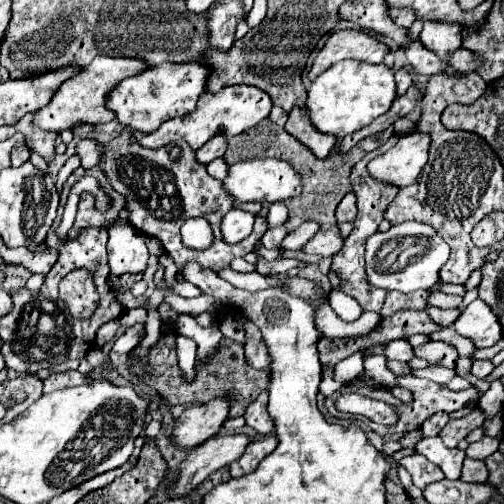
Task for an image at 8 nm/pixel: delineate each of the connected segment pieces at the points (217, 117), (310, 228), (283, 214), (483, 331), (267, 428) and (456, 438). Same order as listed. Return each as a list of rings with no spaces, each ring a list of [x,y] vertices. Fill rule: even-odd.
[[[226,86],[220,92],[204,92],[202,100],[198,100],[198,108],[184,118],[172,118],[164,122],[156,132],[152,134],[140,134],[138,142],[146,148],[162,148],[166,144],[186,140],[194,150],[198,150],[212,134],[216,134],[216,128],[222,128],[226,136],[240,134],[252,126],[256,126],[260,120],[268,118],[272,110],[272,100],[266,92],[262,92],[256,86]]]
[[[302,222],[294,232],[290,232],[284,242],[280,244],[280,248],[286,250],[302,250],[302,246],[320,230],[318,222]]]
[[[275,202],[269,207],[267,214],[268,229],[285,223],[288,217],[288,209],[283,202]]]
[[[476,298],[454,322],[454,330],[464,338],[474,340],[476,348],[490,348],[502,340],[502,324],[494,310]]]
[[[264,390],[244,412],[244,418],[246,418],[246,424],[252,426],[256,432],[260,434],[268,434],[274,430],[274,422],[266,410],[268,406],[268,392]]]
[[[476,408],[474,412],[470,412],[468,416],[464,416],[460,420],[450,420],[442,428],[440,438],[444,440],[444,444],[448,448],[456,448],[462,438],[466,438],[474,428],[482,428],[482,424],[484,424],[484,414],[480,408]]]

